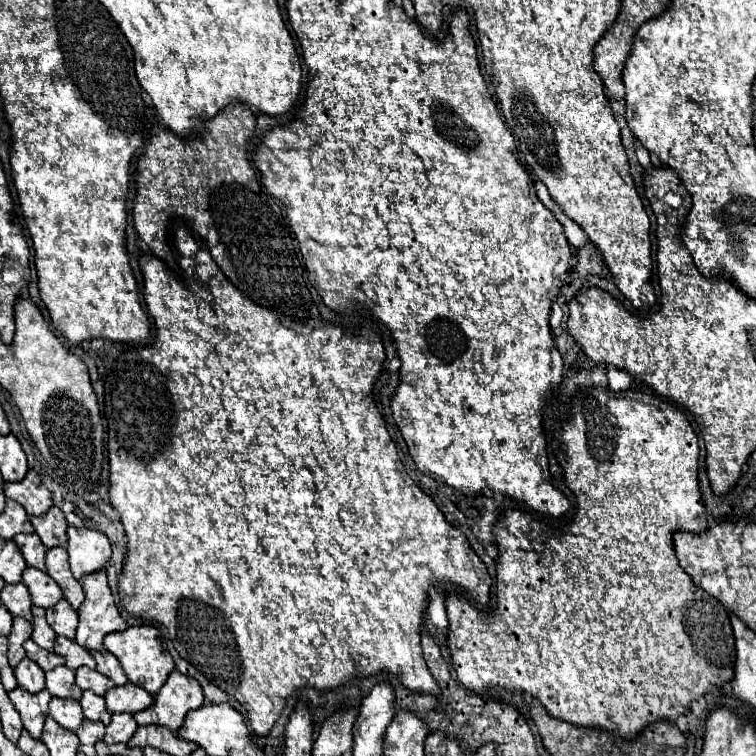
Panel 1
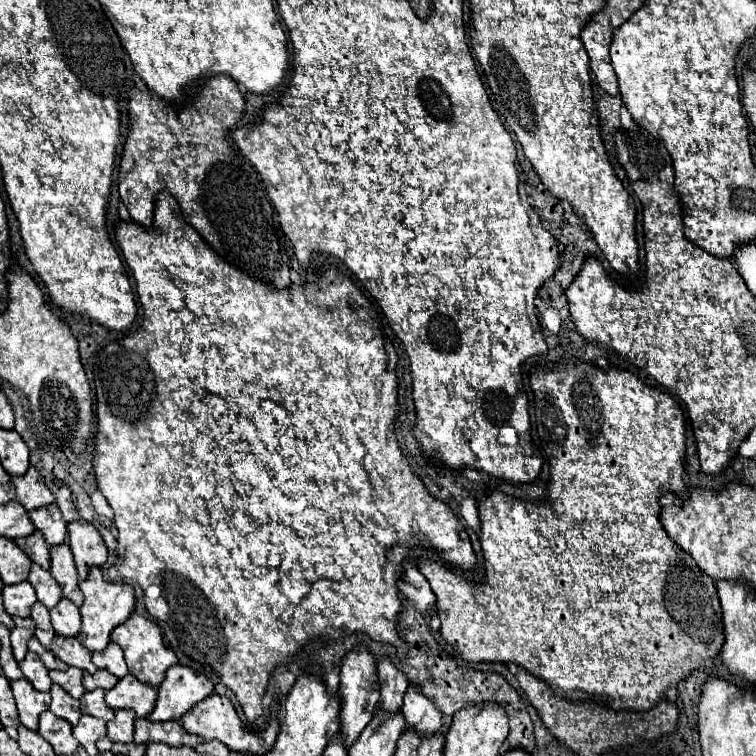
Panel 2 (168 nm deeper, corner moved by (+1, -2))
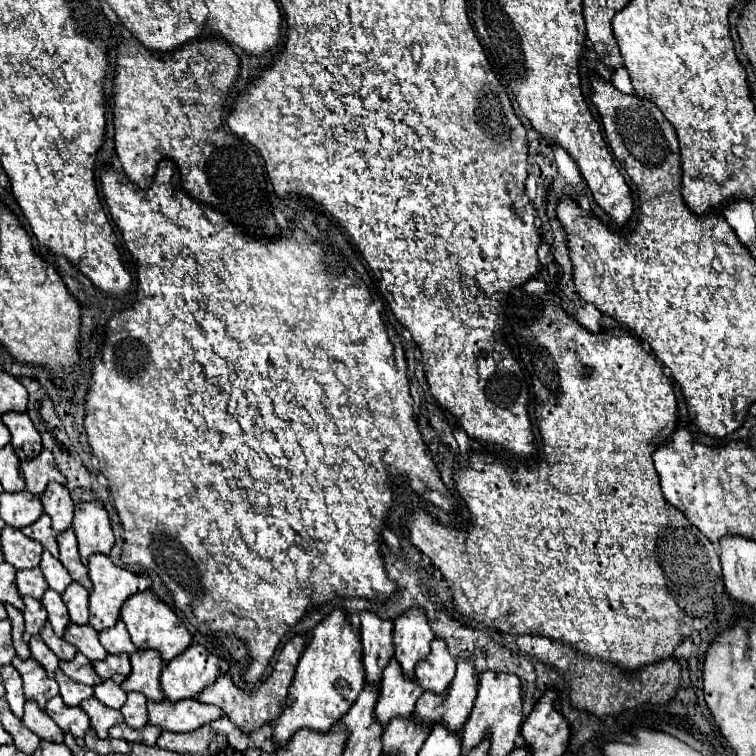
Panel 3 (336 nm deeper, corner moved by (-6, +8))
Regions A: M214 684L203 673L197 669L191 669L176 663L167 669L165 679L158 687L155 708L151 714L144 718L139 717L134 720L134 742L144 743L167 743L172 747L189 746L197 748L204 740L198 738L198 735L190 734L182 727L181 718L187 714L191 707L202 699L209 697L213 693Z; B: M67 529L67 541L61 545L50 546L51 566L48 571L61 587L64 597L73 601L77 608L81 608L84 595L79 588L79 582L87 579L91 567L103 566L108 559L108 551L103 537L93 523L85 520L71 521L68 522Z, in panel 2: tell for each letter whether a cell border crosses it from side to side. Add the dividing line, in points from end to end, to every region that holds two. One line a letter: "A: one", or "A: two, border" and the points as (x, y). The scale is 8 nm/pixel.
A: two, border (145, 718), (154, 721), (179, 720)
B: two, border (67, 541), (72, 552), (77, 576), (80, 580)

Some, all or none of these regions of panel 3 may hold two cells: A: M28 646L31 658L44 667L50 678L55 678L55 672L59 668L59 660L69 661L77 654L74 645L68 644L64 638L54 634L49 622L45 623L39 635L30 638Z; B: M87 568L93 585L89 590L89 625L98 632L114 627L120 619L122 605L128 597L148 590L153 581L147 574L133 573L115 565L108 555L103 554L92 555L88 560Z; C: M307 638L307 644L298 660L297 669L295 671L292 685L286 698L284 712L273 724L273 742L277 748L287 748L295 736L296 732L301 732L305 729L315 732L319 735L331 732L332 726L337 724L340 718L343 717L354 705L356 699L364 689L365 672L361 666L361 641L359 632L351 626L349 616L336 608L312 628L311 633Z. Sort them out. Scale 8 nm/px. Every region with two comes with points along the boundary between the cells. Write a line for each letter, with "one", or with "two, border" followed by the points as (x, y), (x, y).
A: two, border (39, 634), (43, 642), (59, 659)
B: one
C: one

